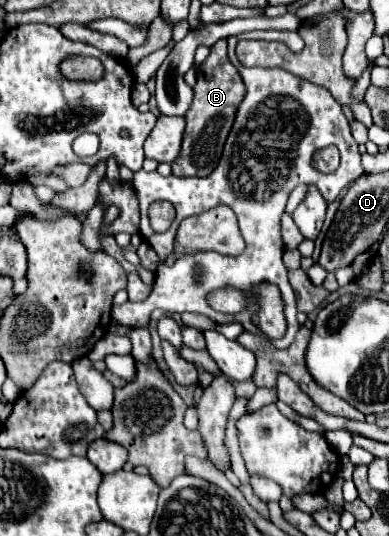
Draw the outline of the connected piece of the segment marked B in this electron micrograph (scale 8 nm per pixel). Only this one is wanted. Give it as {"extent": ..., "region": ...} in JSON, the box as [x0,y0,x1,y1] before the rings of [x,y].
{"extent":[173,39,245,177],"region":[[[219,39],[213,47],[211,47],[211,53],[209,57],[197,67],[197,85],[193,87],[193,103],[191,103],[191,109],[185,113],[185,119],[187,119],[187,127],[185,127],[185,135],[183,135],[183,151],[185,155],[179,155],[175,161],[173,161],[173,175],[197,175],[197,177],[207,177],[209,173],[213,173],[213,169],[217,167],[219,163],[219,157],[221,157],[221,151],[223,151],[223,145],[225,145],[225,139],[233,127],[233,121],[235,121],[235,113],[237,113],[237,107],[241,105],[243,97],[245,97],[245,83],[239,75],[239,71],[231,65],[231,61],[227,59],[227,39]]]}

